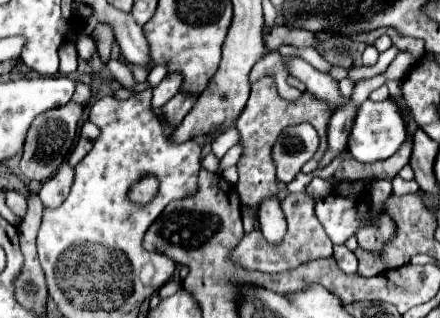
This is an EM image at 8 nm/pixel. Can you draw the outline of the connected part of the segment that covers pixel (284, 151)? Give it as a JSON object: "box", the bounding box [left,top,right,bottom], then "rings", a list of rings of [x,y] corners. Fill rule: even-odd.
{"box":[272,123,318,183],"rings":[[[302,123],[292,127],[292,135],[284,135],[282,143],[272,147],[272,159],[276,163],[276,177],[282,183],[290,183],[300,167],[312,159],[318,151],[318,133],[312,125]]]}

